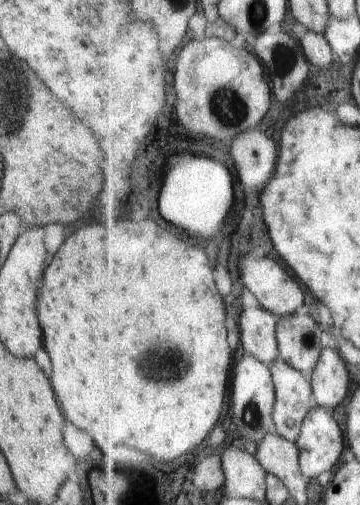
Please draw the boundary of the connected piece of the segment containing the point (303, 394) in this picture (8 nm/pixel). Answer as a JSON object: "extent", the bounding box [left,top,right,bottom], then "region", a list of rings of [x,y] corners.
{"extent":[271,356,313,441],"region":[[[282,356],[271,368],[277,388],[275,431],[294,441],[300,438],[306,417],[313,410],[313,379],[288,364]]]}

